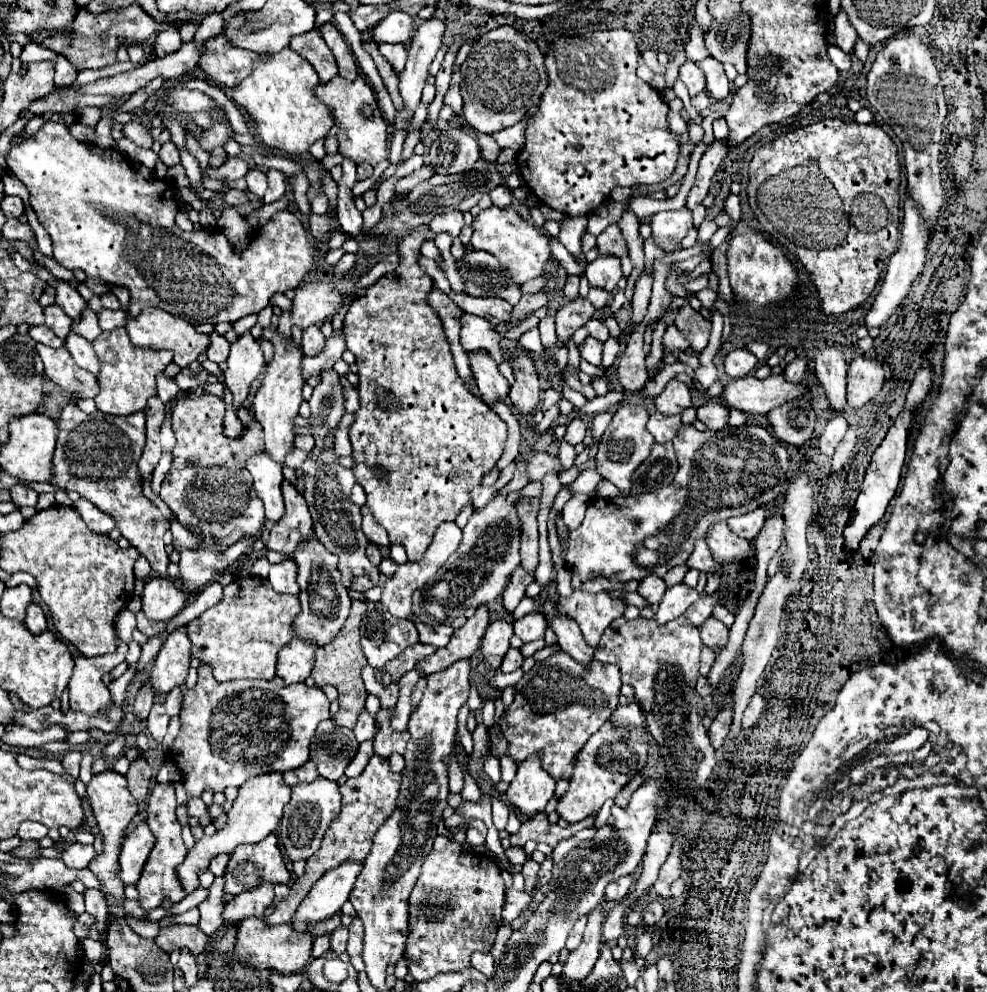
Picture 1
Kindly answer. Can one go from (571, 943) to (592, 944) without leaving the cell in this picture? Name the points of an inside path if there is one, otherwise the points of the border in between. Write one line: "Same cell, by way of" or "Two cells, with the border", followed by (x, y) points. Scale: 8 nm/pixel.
Two cells, with the border (570, 951), (576, 950), (576, 948), (578, 948), (578, 946), (580, 946), (580, 944), (582, 943), (584, 930), (587, 924), (587, 915)

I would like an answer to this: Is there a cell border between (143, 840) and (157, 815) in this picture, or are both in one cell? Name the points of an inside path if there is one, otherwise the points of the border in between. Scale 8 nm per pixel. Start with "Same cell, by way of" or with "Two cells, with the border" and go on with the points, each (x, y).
Two cells, with the border (136, 885), (155, 842), (154, 833), (146, 823)

